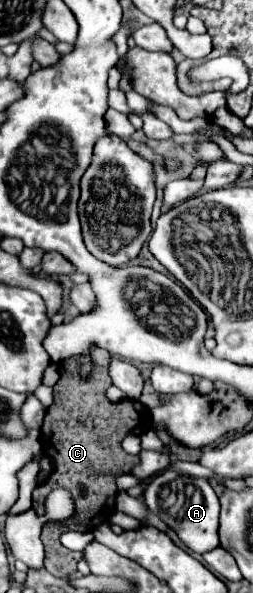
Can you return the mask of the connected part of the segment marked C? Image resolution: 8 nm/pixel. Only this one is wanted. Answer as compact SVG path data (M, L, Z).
M95 347L91 351L91 359L93 359L93 379L81 379L79 375L79 367L77 367L77 359L67 359L61 363L61 379L59 383L53 387L53 405L47 409L47 415L43 419L43 427L41 427L41 449L47 457L51 457L53 462L52 474L49 476L53 488L62 487L71 491L71 495L75 495L75 521L47 521L45 529L43 529L43 543L45 543L45 569L49 573L53 573L55 577L71 577L77 571L77 561L81 559L83 553L73 553L69 549L65 549L63 545L59 545L59 537L63 531L69 529L69 525L75 525L75 529L85 529L91 525L91 531L99 525L109 521L109 517L117 511L115 509L115 499L117 499L117 475L129 473L133 465L137 465L137 457L129 455L121 449L121 441L125 435L129 433L137 433L137 427L141 425L139 413L135 409L135 403L129 399L111 403L105 397L107 387L111 385L111 379L107 375L107 365L111 355L105 349Z

